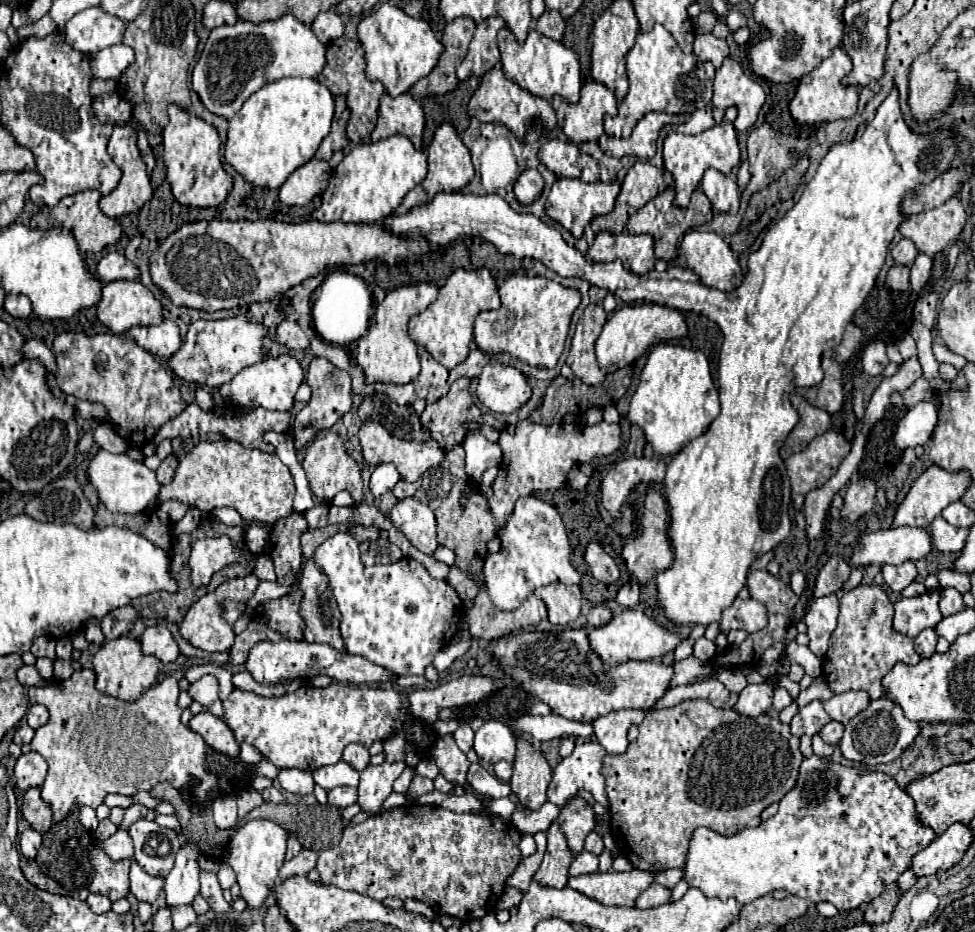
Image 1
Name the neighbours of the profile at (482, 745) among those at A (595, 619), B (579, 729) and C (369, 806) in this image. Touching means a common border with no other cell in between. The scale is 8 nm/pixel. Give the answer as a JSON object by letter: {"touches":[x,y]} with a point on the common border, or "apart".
{"A":"apart","B":{"touches":[510,727]},"C":"apart"}

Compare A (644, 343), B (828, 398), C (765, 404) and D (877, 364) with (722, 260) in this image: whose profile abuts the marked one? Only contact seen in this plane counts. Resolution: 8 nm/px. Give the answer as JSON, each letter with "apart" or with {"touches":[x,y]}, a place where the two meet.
{"A":"apart","B":"apart","C":{"touches":[699,278]},"D":"apart"}

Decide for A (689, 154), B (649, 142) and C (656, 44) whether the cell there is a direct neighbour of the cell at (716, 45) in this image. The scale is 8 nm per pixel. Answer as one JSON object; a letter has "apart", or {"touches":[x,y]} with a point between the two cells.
{"A":"apart","B":"apart","C":{"touches":[704,61]}}

